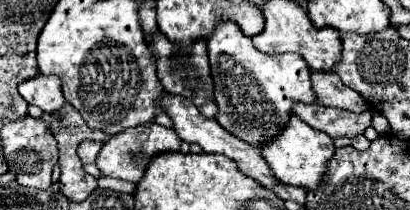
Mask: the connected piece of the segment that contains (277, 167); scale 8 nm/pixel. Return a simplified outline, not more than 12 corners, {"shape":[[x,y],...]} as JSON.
{"shape":[[298,115],[254,147],[282,183],[314,189],[330,135]]}

